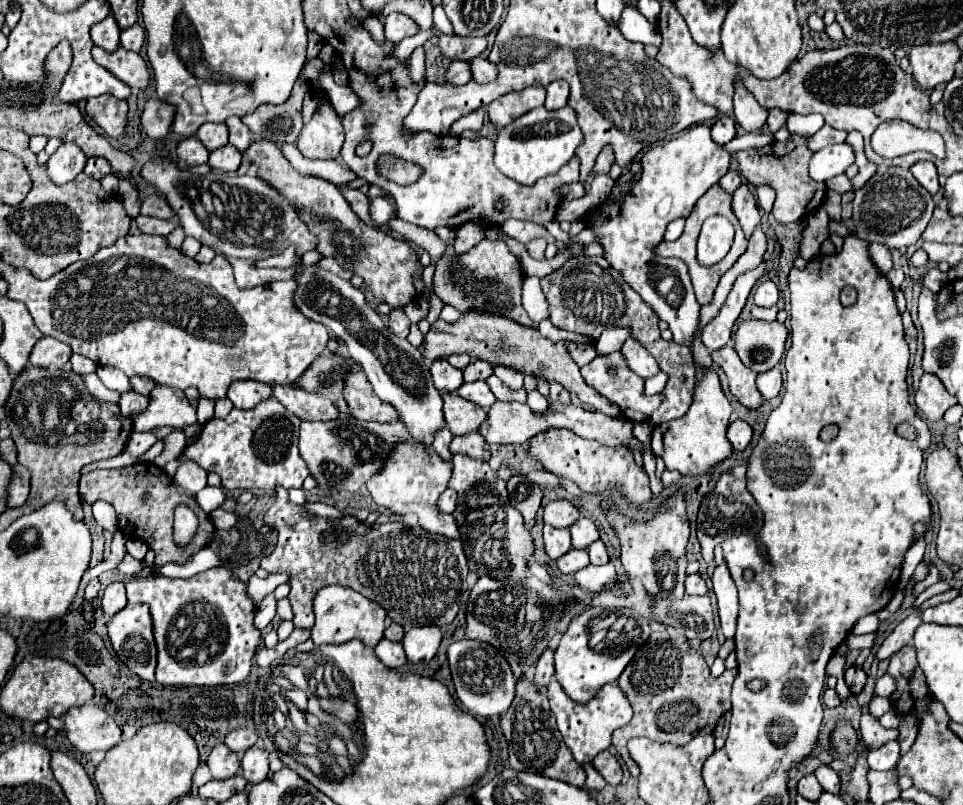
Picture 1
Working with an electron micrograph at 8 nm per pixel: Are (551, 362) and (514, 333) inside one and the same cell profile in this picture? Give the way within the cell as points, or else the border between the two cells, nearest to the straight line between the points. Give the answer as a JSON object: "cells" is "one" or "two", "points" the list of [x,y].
{"cells":"one","points":[[532,345]]}

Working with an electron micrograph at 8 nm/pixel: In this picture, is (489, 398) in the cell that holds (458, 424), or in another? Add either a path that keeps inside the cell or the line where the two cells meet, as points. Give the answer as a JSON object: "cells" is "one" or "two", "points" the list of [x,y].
{"cells":"two","points":[[457,390],[457,393],[463,399],[468,399],[470,402],[476,403],[479,407],[485,408],[487,410]]}

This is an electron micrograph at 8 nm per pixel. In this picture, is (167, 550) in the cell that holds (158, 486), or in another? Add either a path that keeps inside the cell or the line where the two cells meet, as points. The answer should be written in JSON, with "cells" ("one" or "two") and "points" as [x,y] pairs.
{"cells":"one","points":[[162,518]]}

